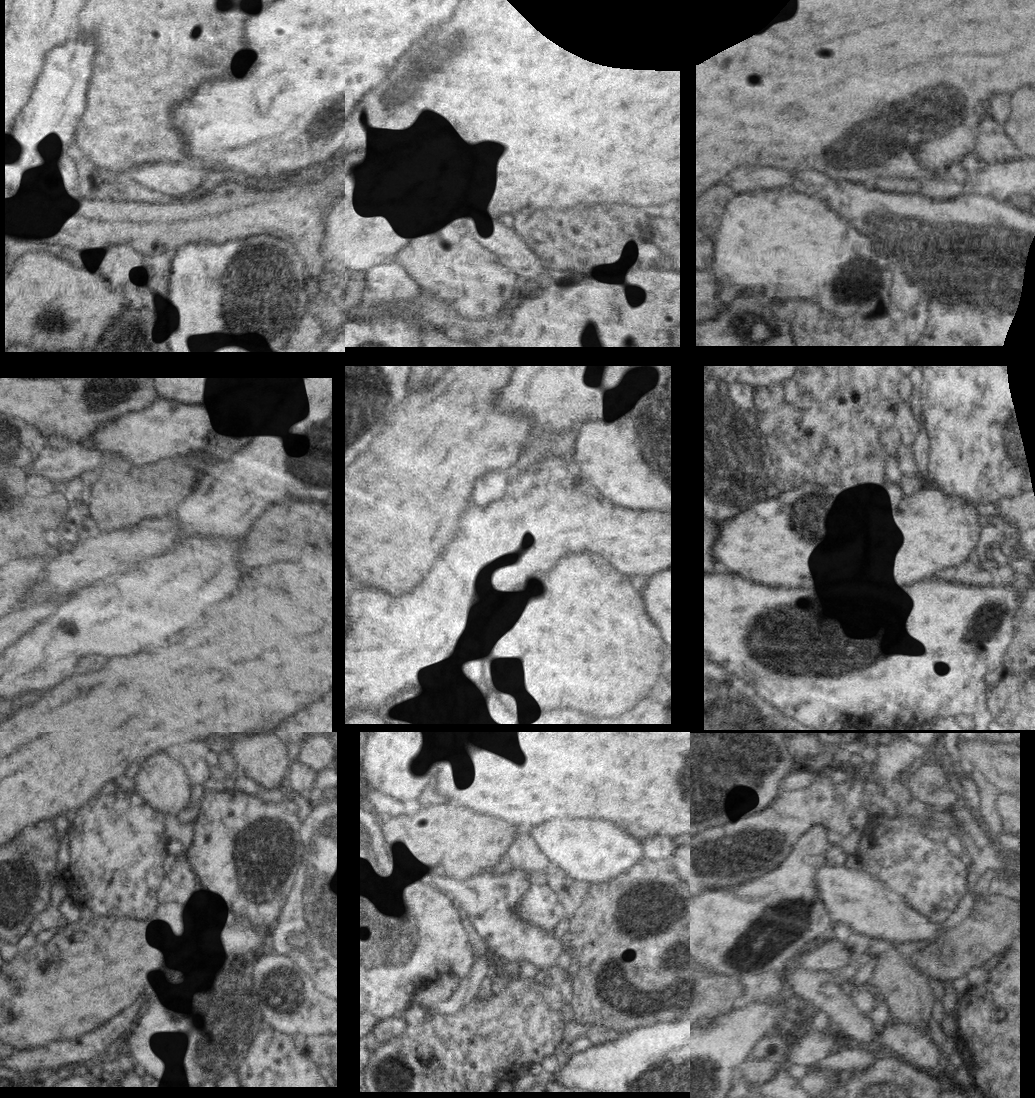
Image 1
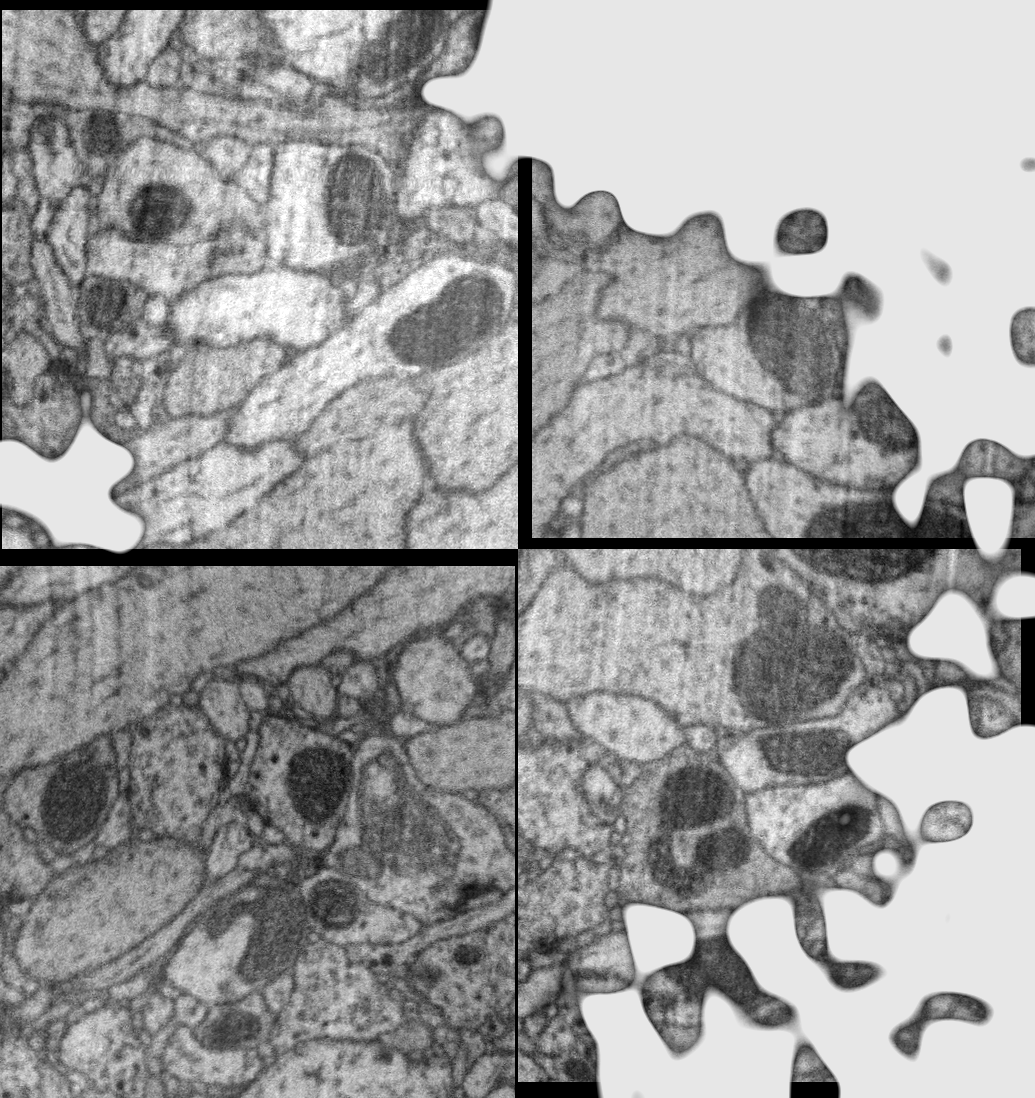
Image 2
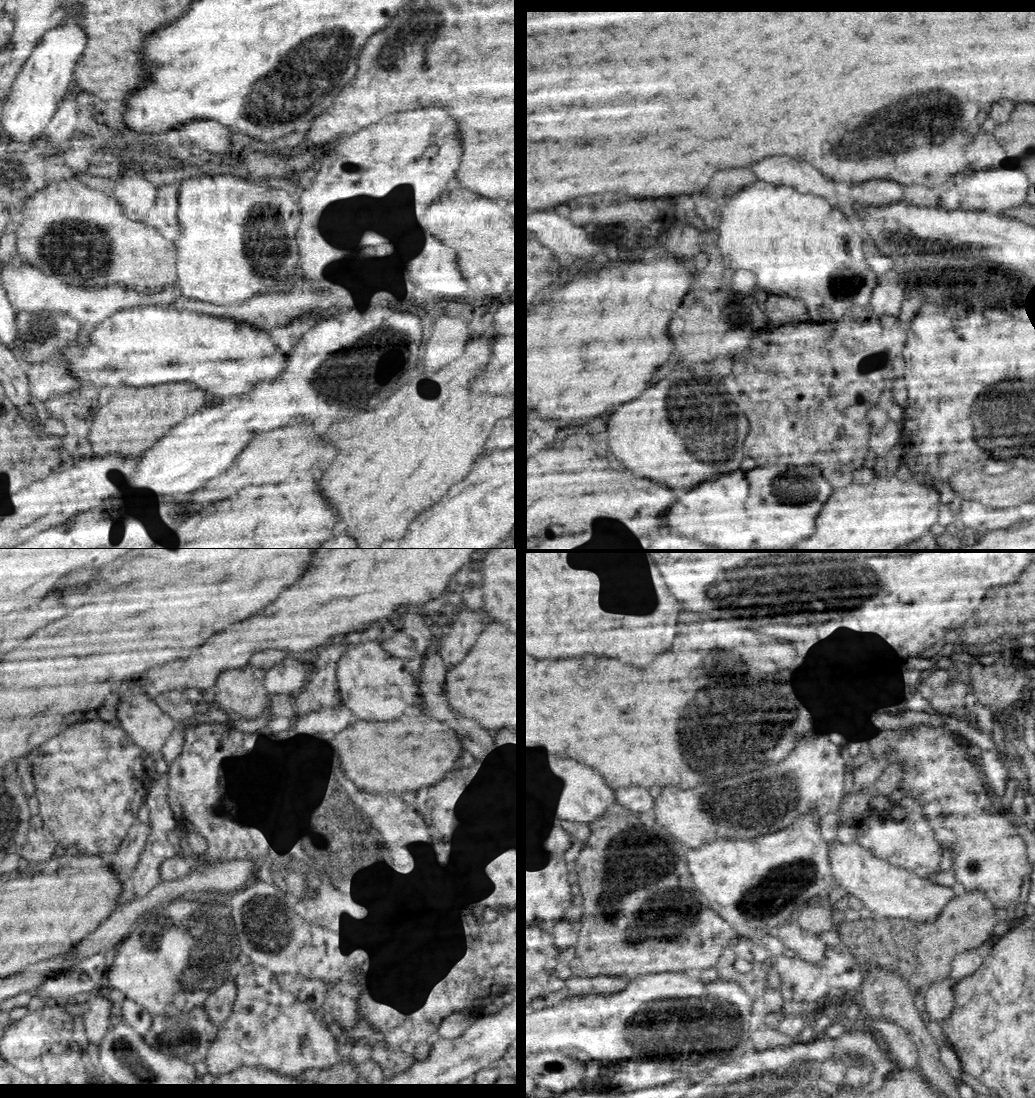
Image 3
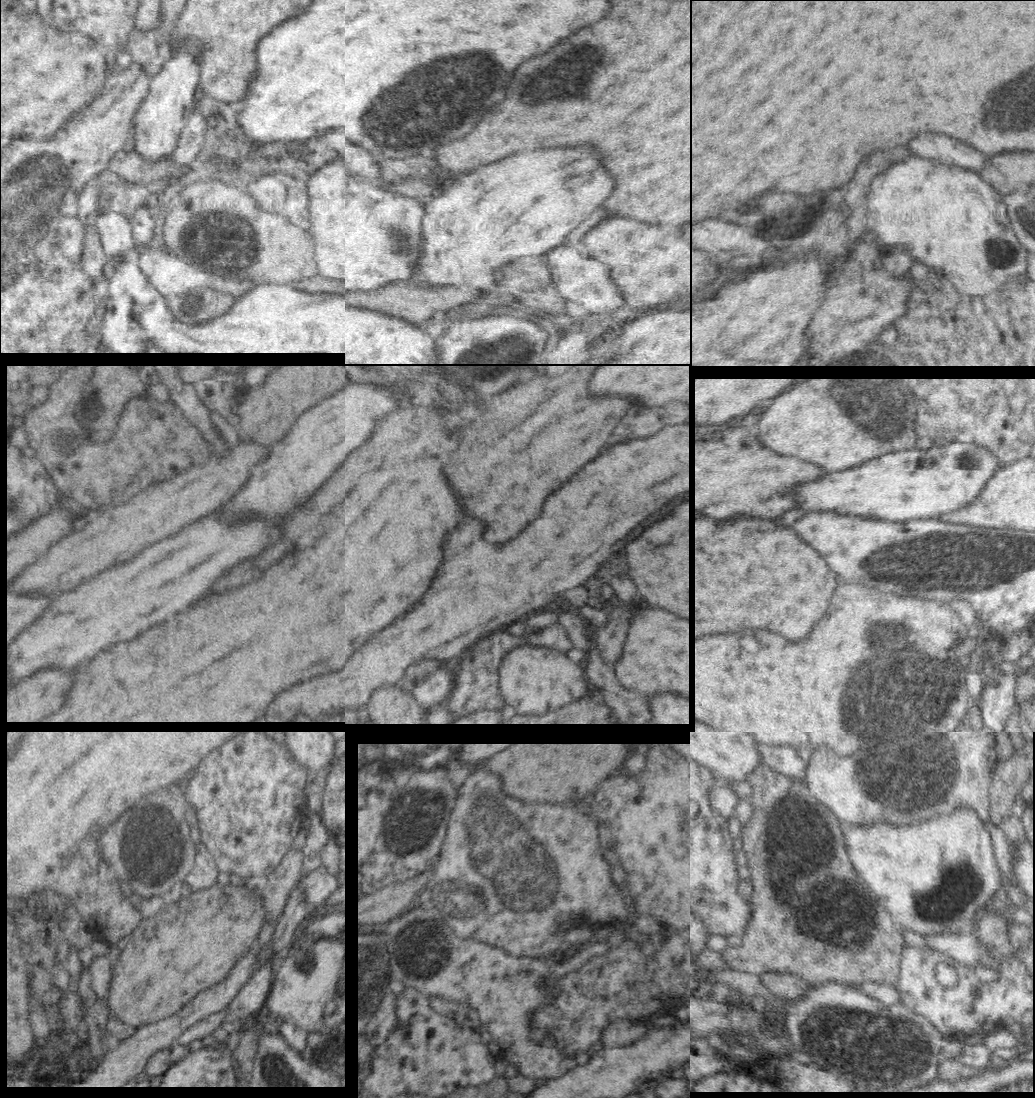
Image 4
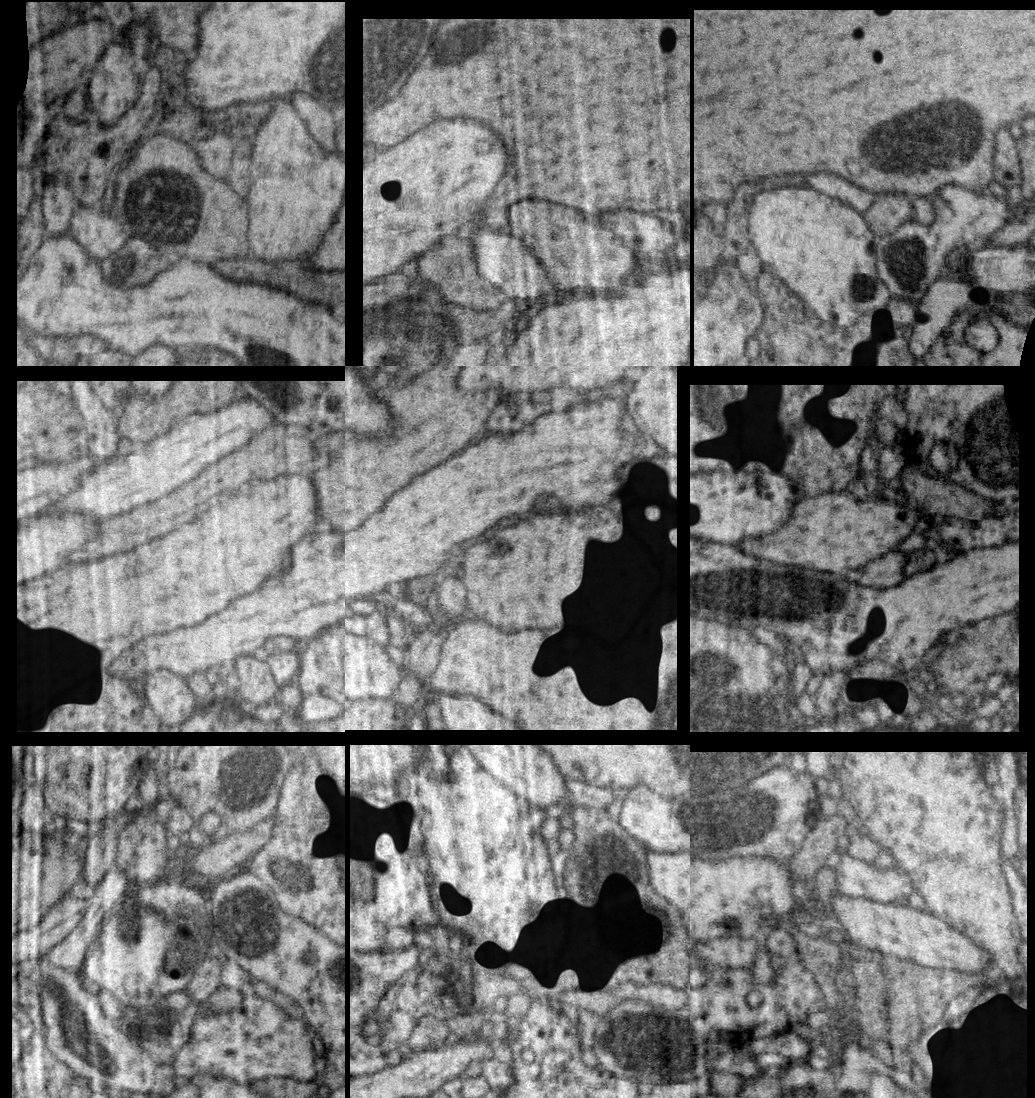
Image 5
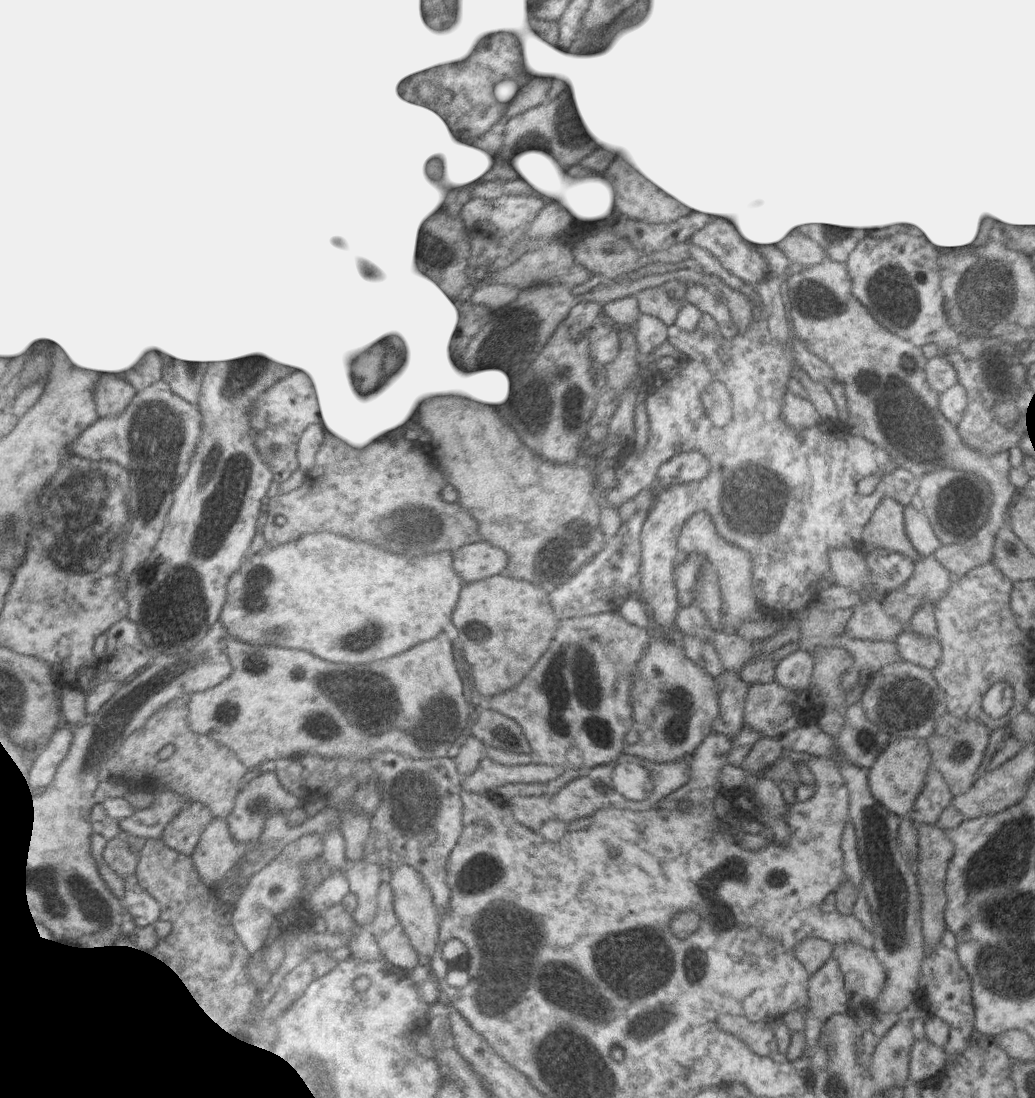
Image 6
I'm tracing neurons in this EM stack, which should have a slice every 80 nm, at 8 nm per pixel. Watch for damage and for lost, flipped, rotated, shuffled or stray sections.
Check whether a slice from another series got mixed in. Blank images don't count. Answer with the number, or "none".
6

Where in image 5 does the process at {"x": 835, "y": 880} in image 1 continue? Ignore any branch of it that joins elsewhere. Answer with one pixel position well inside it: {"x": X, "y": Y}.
{"x": 916, "y": 935}

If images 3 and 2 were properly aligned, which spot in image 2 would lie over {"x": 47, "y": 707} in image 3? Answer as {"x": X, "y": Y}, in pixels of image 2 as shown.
{"x": 143, "y": 684}

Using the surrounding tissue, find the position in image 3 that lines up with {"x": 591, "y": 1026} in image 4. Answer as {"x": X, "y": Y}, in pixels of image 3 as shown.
{"x": 426, "y": 1016}

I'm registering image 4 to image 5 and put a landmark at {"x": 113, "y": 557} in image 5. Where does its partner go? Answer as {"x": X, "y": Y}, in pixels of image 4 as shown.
{"x": 244, "y": 591}

